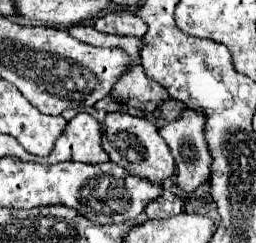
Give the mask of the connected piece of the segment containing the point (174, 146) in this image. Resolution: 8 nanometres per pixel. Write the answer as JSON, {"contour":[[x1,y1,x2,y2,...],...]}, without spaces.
{"contour":[[187,106,181,110,177,120,171,120,165,126,159,128,159,134,163,136,163,140,171,148,175,164,177,164,177,186,183,188,185,192,195,190,197,186,207,182,209,176,211,176,211,162,213,162,213,158,211,158,211,152,209,152,209,146,207,146,203,130,205,130,203,114,199,114,197,110,191,110]]}

